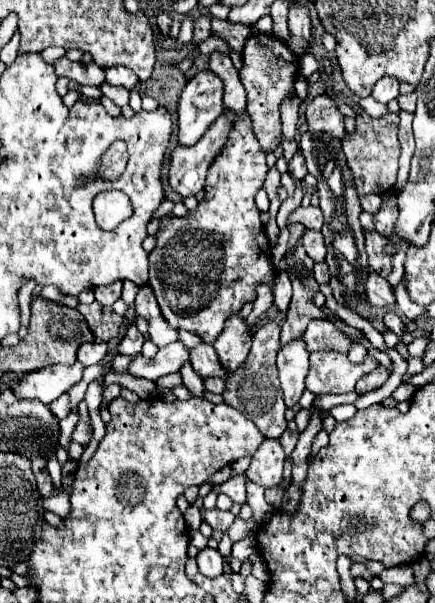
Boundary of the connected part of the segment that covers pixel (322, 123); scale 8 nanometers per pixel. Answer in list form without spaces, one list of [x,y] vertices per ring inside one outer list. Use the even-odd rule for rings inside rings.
[[[324,95],[314,97],[306,109],[306,121],[308,121],[308,131],[312,133],[328,133],[338,139],[346,135],[344,115],[336,109],[332,97]]]

